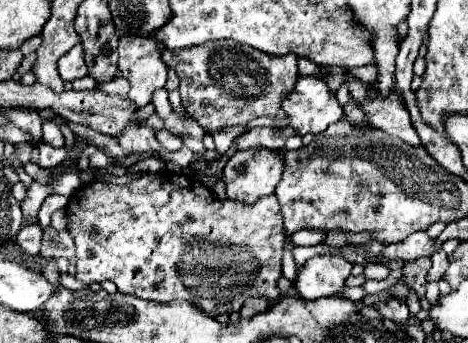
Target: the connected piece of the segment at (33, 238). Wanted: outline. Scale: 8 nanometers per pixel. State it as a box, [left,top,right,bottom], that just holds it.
[16,224,42,256]

